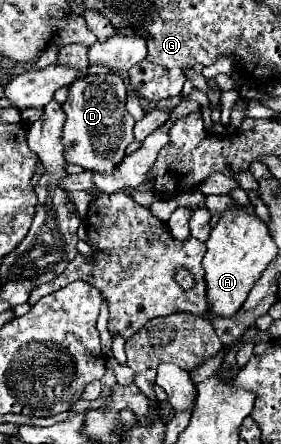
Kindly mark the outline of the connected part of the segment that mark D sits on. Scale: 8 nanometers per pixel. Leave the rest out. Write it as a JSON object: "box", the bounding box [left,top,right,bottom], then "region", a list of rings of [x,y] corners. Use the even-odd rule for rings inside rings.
{"box":[63,74,135,174],"region":[[[119,74],[87,76],[69,86],[69,96],[63,102],[67,114],[63,146],[69,164],[79,164],[83,170],[93,170],[97,174],[113,174],[125,158],[125,148],[133,142],[135,120],[125,108],[125,96],[127,86]]]}

